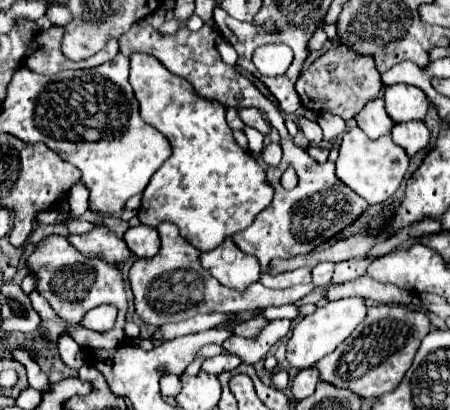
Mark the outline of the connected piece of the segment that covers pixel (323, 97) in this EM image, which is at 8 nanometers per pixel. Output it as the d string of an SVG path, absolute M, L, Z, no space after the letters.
M333 44L323 56L319 56L305 72L301 72L295 82L295 90L301 98L301 104L313 112L331 112L343 120L353 118L369 100L377 98L381 90L379 72L375 70L371 56L359 56L345 44Z

